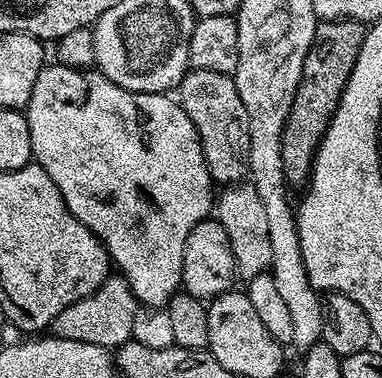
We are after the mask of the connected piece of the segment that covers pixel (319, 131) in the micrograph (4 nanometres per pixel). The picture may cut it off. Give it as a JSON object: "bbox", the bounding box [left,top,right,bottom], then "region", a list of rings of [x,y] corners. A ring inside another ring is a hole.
{"bbox":[281,21,366,186],"region":[[[321,21],[315,31],[315,39],[311,39],[311,47],[307,51],[307,59],[303,59],[303,75],[299,79],[299,87],[295,91],[295,99],[291,99],[291,111],[287,115],[287,123],[283,127],[281,142],[283,143],[283,175],[290,186],[304,186],[309,174],[313,172],[313,157],[321,146],[327,127],[335,115],[341,102],[343,91],[351,79],[351,71],[355,71],[355,63],[359,59],[359,51],[363,51],[366,22],[363,21]]]}

